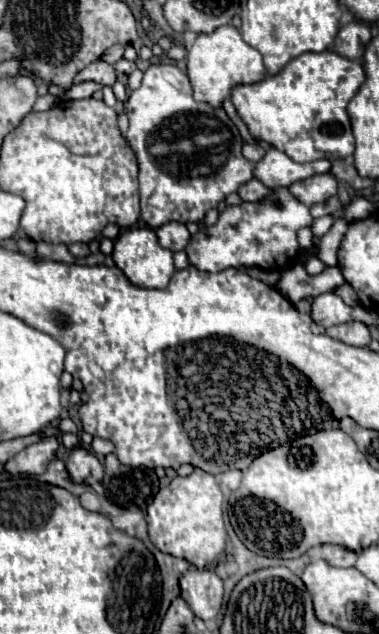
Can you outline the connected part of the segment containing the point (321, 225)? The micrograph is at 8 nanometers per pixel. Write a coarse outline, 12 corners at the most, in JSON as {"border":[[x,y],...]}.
{"border":[[332,216],[316,218],[310,228],[316,238],[330,230]]}

